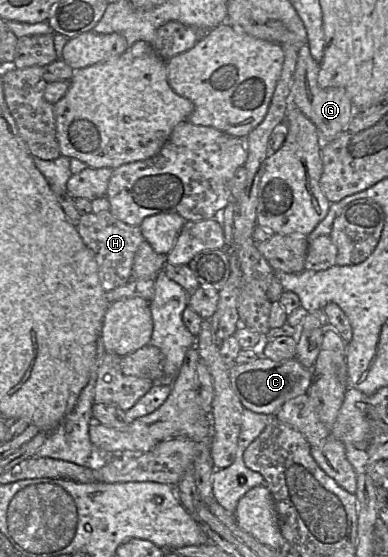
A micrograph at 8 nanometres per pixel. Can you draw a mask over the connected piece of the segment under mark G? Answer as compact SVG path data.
M307 44L298 50L297 64L291 83L290 105L302 112L316 127L322 144L332 141L345 130L355 115L350 97L343 88L321 88L317 83L320 63L316 62Z

